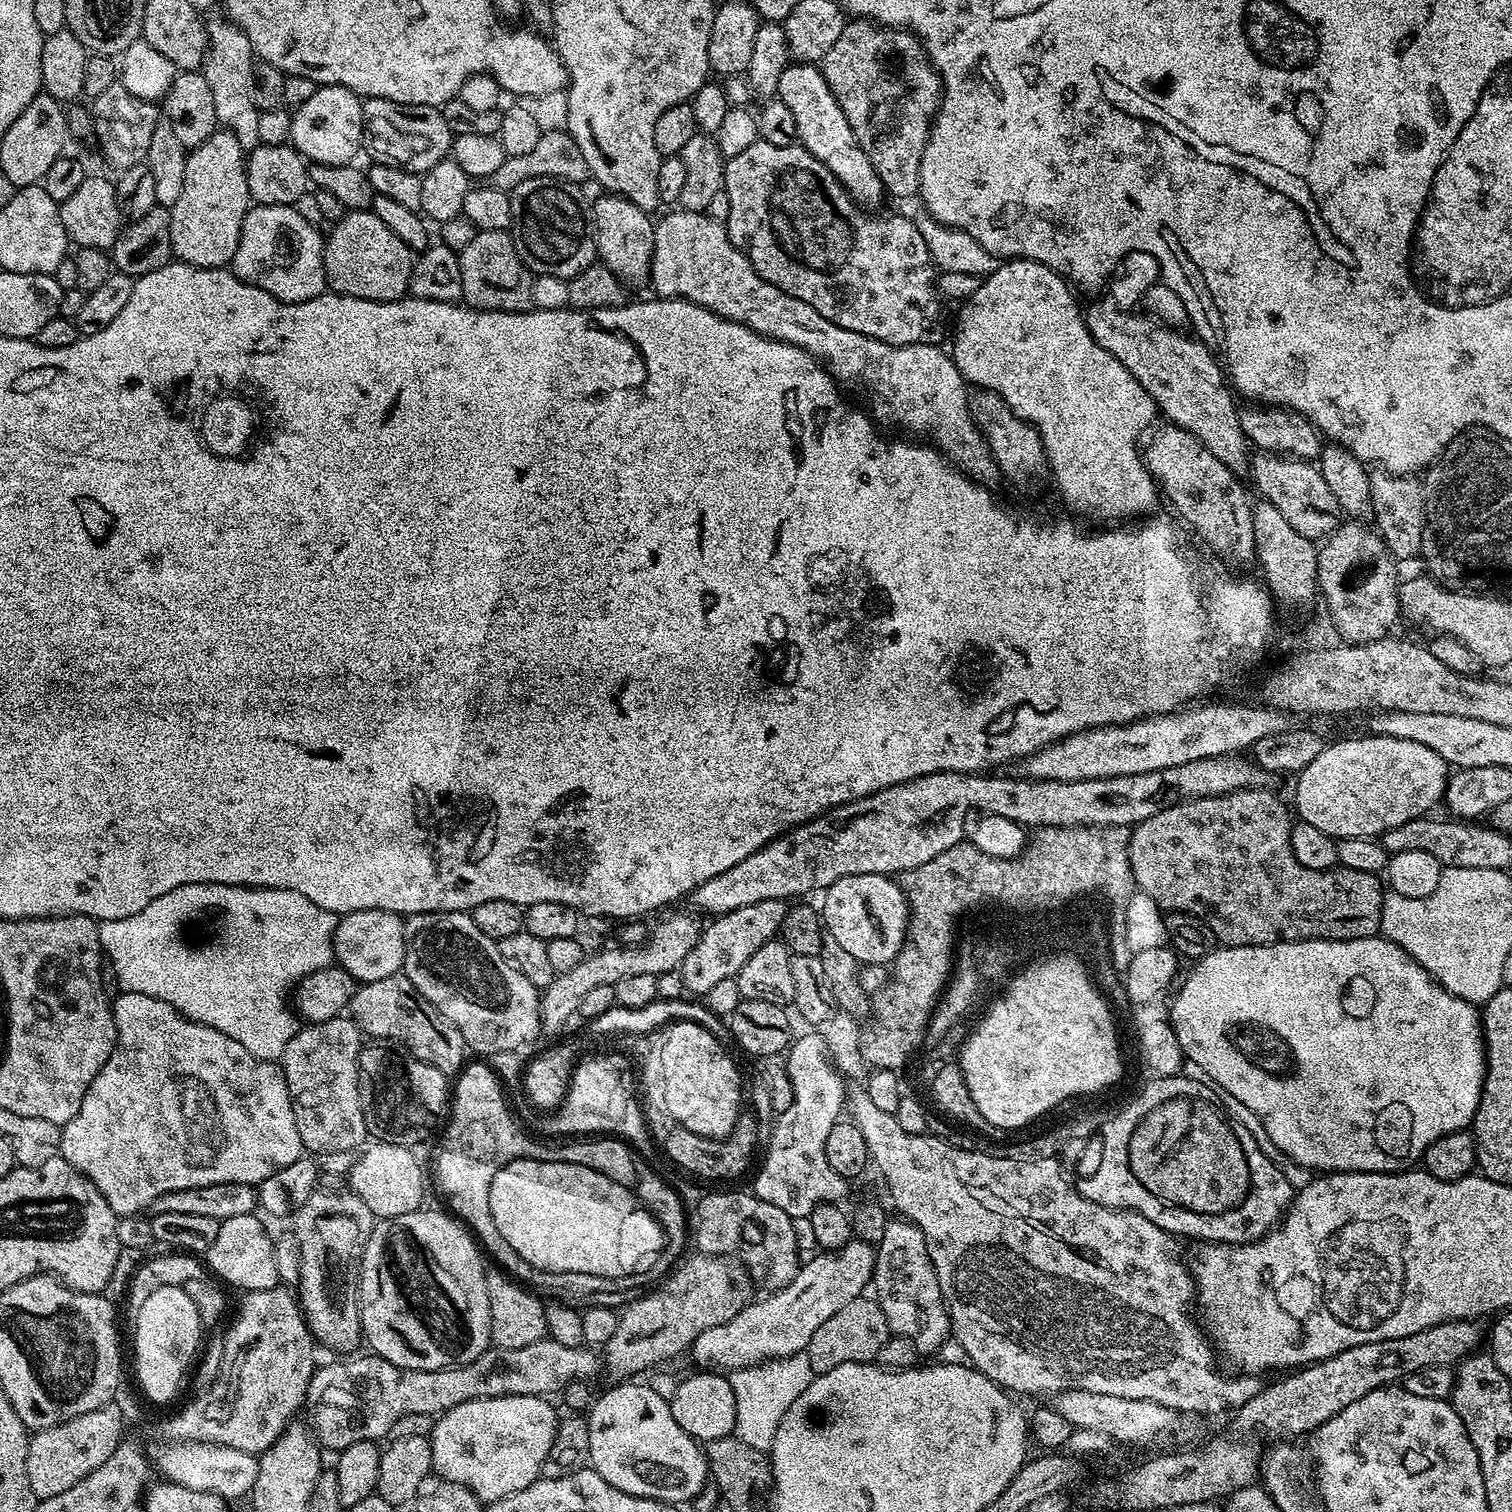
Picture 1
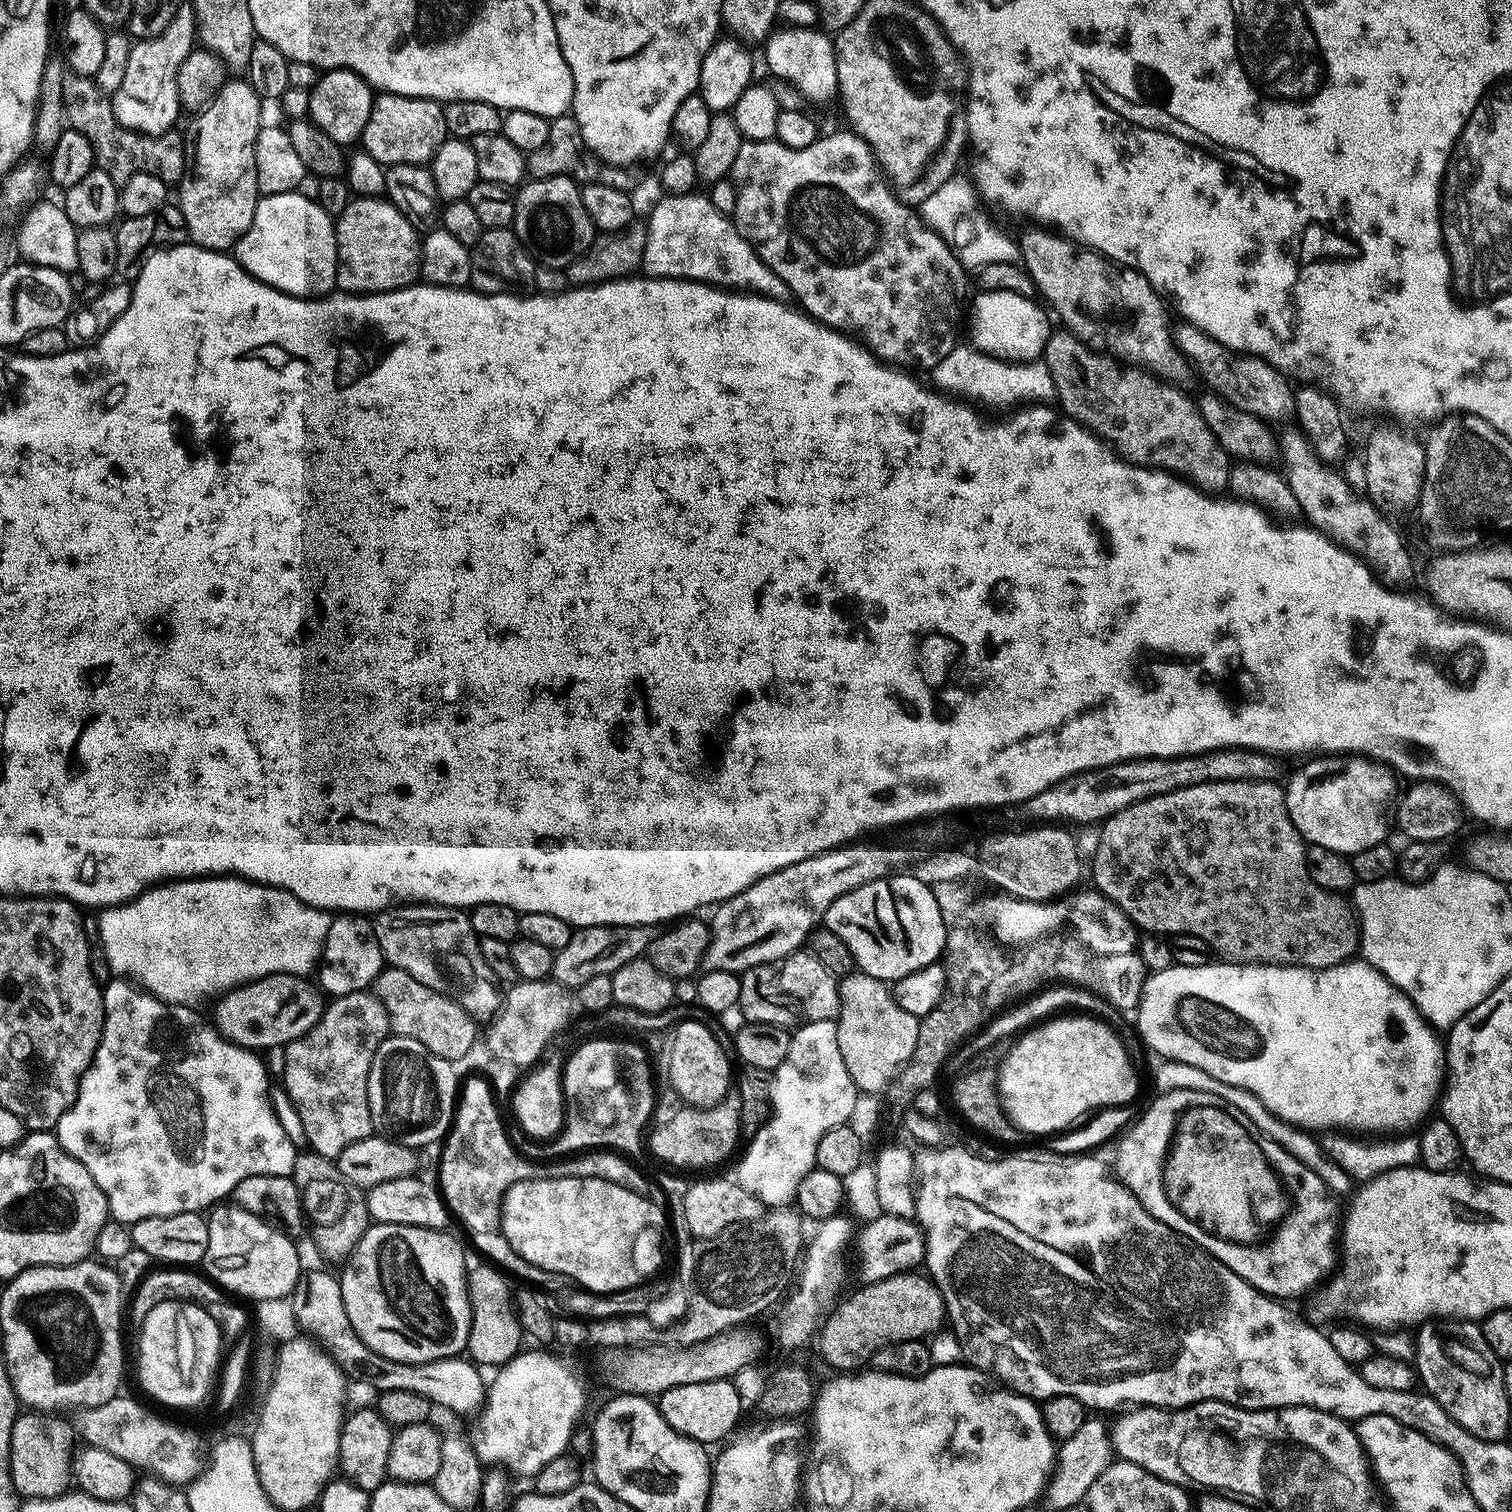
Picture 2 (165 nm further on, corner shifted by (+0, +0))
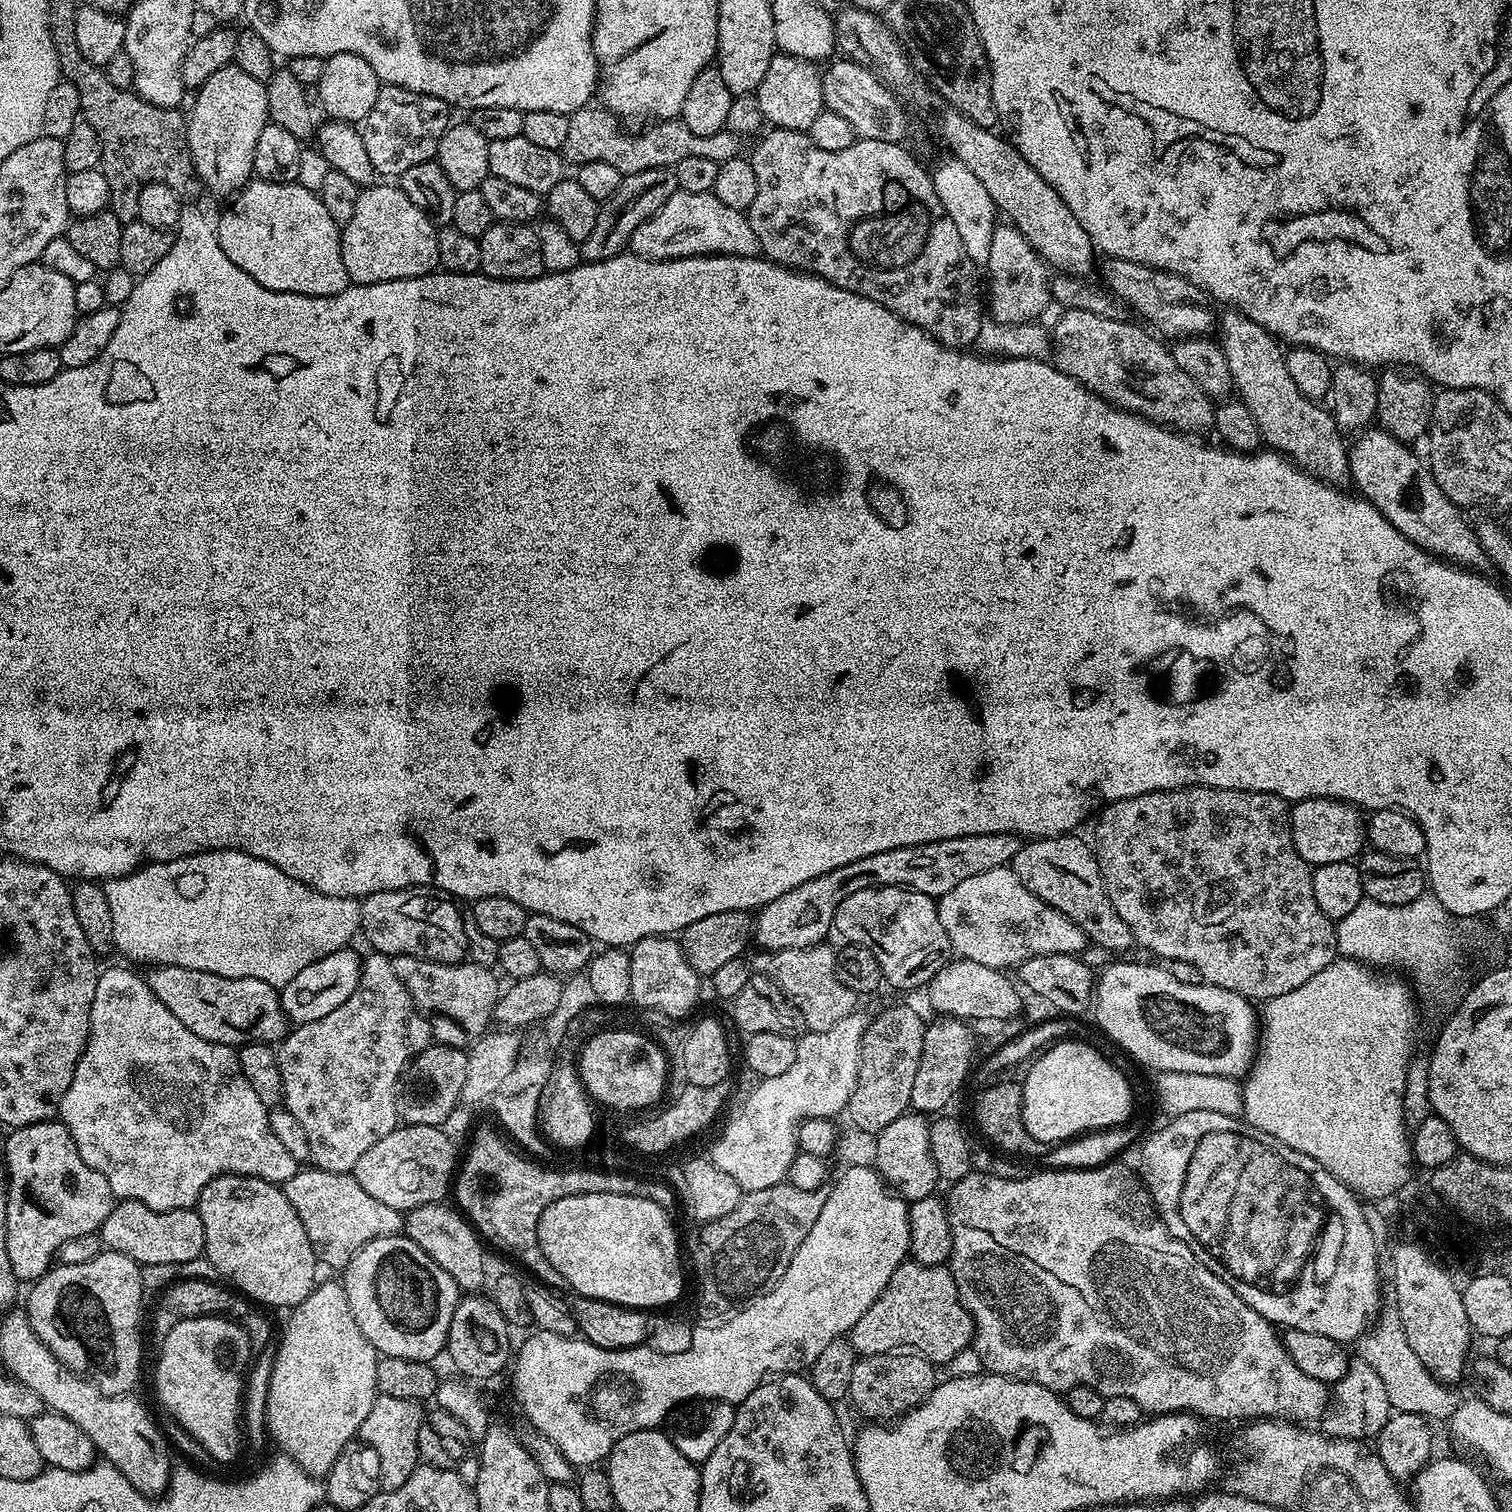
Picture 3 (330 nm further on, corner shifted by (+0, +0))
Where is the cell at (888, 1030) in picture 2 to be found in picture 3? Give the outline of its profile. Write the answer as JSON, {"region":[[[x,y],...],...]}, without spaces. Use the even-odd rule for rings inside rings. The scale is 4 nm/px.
{"region":[[[896,1004],[871,1017],[860,1043],[858,1078],[846,1109],[846,1116],[853,1125],[878,1134],[890,1126],[890,1122],[909,1111],[914,1074],[918,1074],[918,1062],[922,1058],[925,1027],[925,1017],[920,1017],[914,1009],[904,1004]]]}

